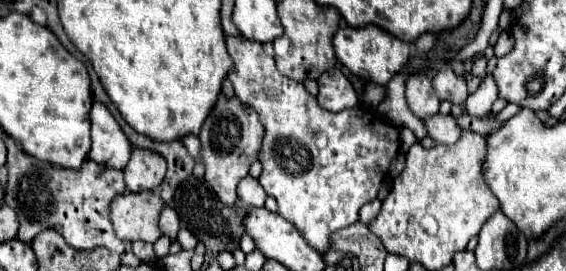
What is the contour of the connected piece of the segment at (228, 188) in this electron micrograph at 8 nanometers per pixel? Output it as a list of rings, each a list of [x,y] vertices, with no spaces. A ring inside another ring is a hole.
[[[219,97],[215,109],[205,119],[199,139],[201,139],[201,159],[205,163],[205,181],[213,187],[217,197],[225,205],[233,205],[237,197],[237,185],[243,177],[247,177],[251,163],[257,159],[257,149],[261,145],[261,125],[259,117],[253,109],[241,105],[241,101]]]

